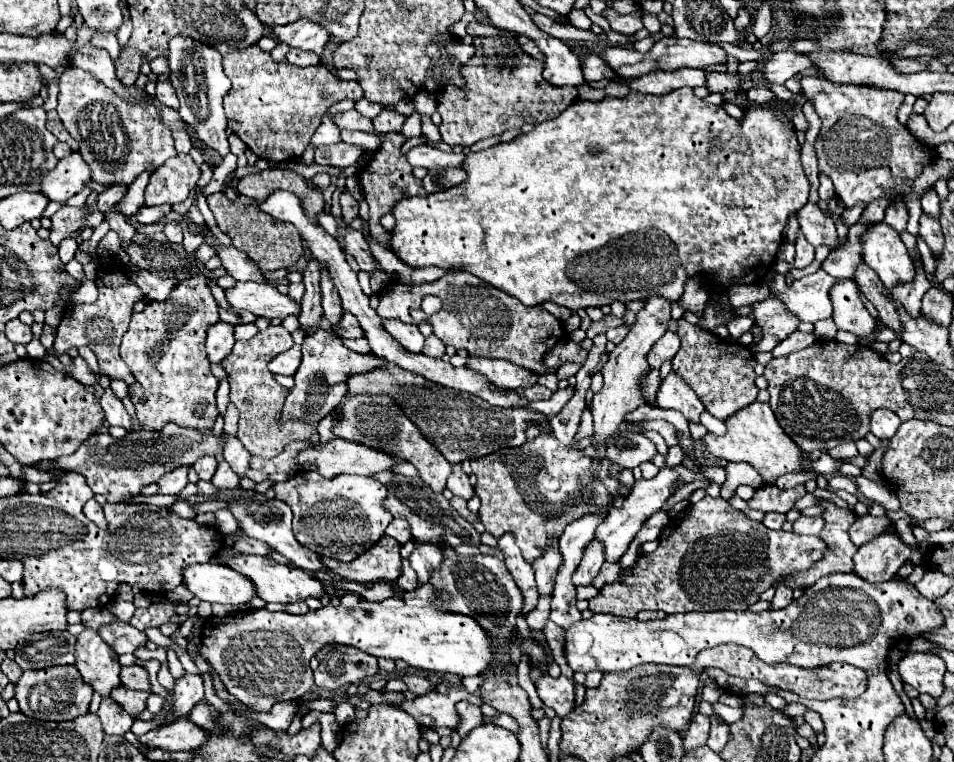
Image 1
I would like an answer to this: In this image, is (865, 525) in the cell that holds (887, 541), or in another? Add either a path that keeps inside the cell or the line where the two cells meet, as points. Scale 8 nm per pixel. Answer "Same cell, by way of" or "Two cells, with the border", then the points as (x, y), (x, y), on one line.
Two cells, with the border (858, 547), (872, 541), (883, 531), (894, 529)

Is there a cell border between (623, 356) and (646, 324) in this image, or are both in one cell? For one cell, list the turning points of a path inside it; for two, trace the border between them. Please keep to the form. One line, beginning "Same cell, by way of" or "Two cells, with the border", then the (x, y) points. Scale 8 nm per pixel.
Same cell, by way of (638, 341)

